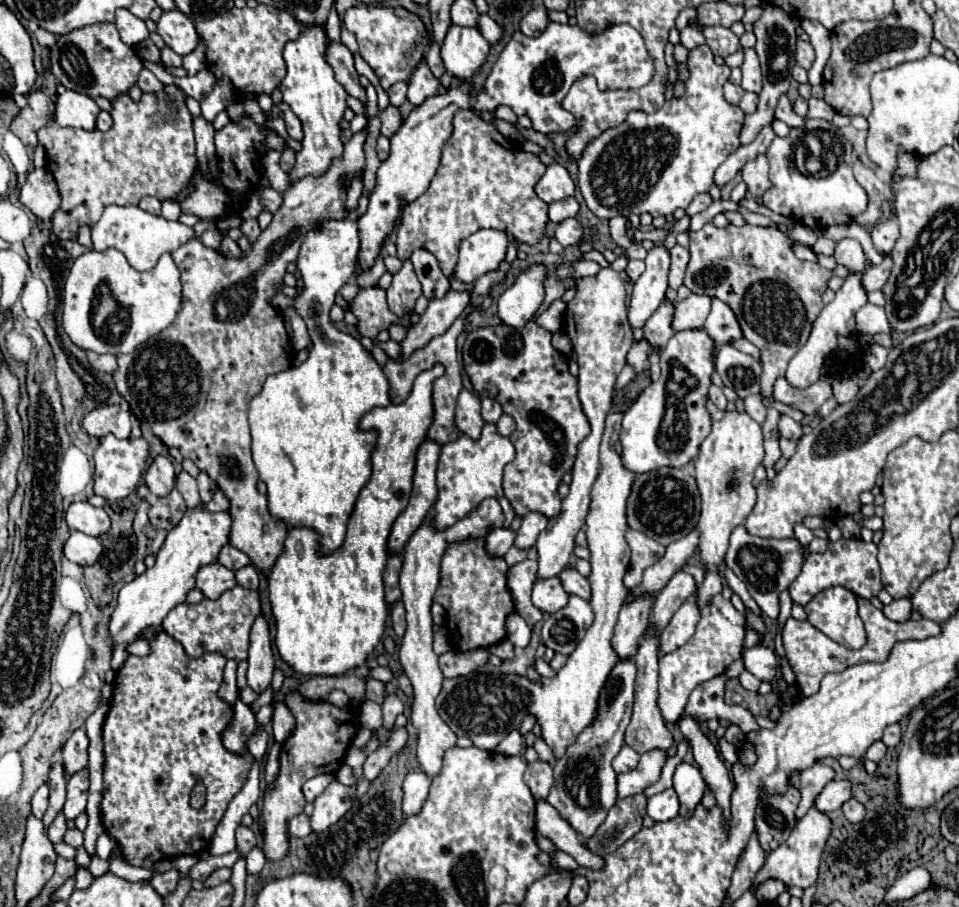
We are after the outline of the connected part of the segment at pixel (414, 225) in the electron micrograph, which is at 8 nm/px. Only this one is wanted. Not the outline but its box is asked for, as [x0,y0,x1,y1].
[396,109,548,277]

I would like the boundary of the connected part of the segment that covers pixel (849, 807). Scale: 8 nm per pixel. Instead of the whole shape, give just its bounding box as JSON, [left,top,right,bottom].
[842,797,866,823]

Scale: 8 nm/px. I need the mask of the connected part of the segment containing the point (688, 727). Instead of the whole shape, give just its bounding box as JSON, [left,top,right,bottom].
[678,717,734,819]

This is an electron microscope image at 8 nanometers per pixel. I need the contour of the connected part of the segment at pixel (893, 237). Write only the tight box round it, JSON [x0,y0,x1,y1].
[872,219,898,255]

